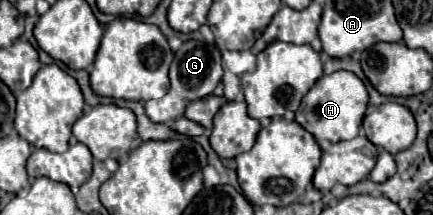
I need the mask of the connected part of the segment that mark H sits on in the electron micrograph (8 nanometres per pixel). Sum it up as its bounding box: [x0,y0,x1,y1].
[296,70,368,142]

